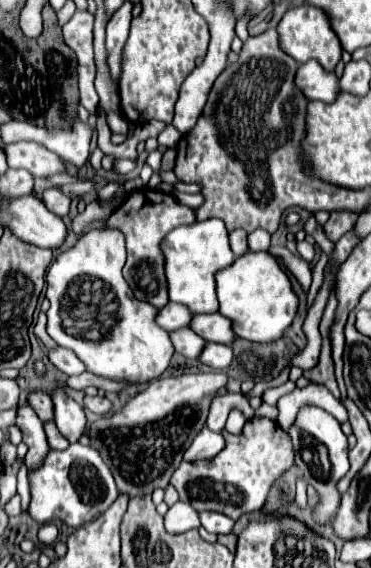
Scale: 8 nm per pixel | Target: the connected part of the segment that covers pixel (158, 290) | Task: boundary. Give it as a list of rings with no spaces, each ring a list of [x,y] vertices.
[[[143,188],[127,194],[125,200],[113,210],[105,226],[117,228],[125,234],[127,264],[123,268],[123,276],[139,300],[145,300],[155,308],[163,308],[169,302],[167,280],[165,280],[165,256],[161,252],[161,240],[173,228],[193,224],[193,222],[197,222],[193,208],[179,204],[177,198],[171,194],[165,194],[161,190],[151,190],[151,188]]]

